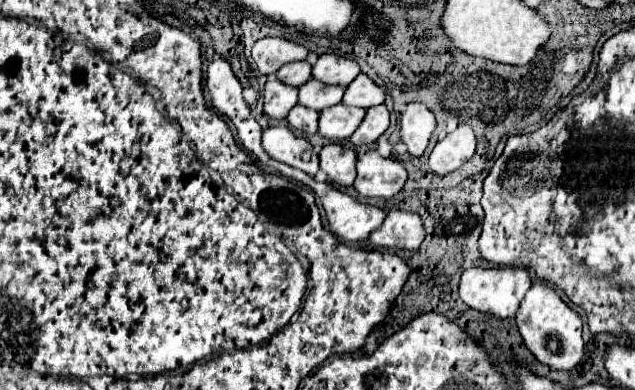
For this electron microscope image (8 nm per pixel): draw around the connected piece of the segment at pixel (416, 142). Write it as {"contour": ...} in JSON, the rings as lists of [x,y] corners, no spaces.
{"contour":[[[408,103],[400,117],[400,135],[412,157],[422,157],[434,129],[434,113],[424,103]]]}

